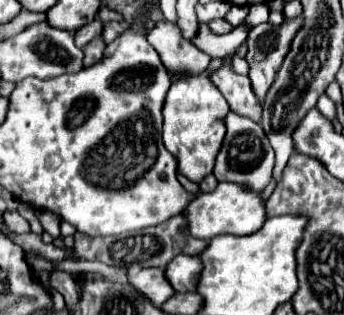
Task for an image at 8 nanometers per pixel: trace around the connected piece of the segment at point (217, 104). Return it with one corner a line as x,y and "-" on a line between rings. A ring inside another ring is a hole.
211,63
203,75
175,81
163,105
163,143
167,151
177,159
177,171
193,183
203,181
213,171
213,163
225,135
225,125
221,119
229,111
229,105
213,81
209,81
209,73
213,73
213,69
217,67

